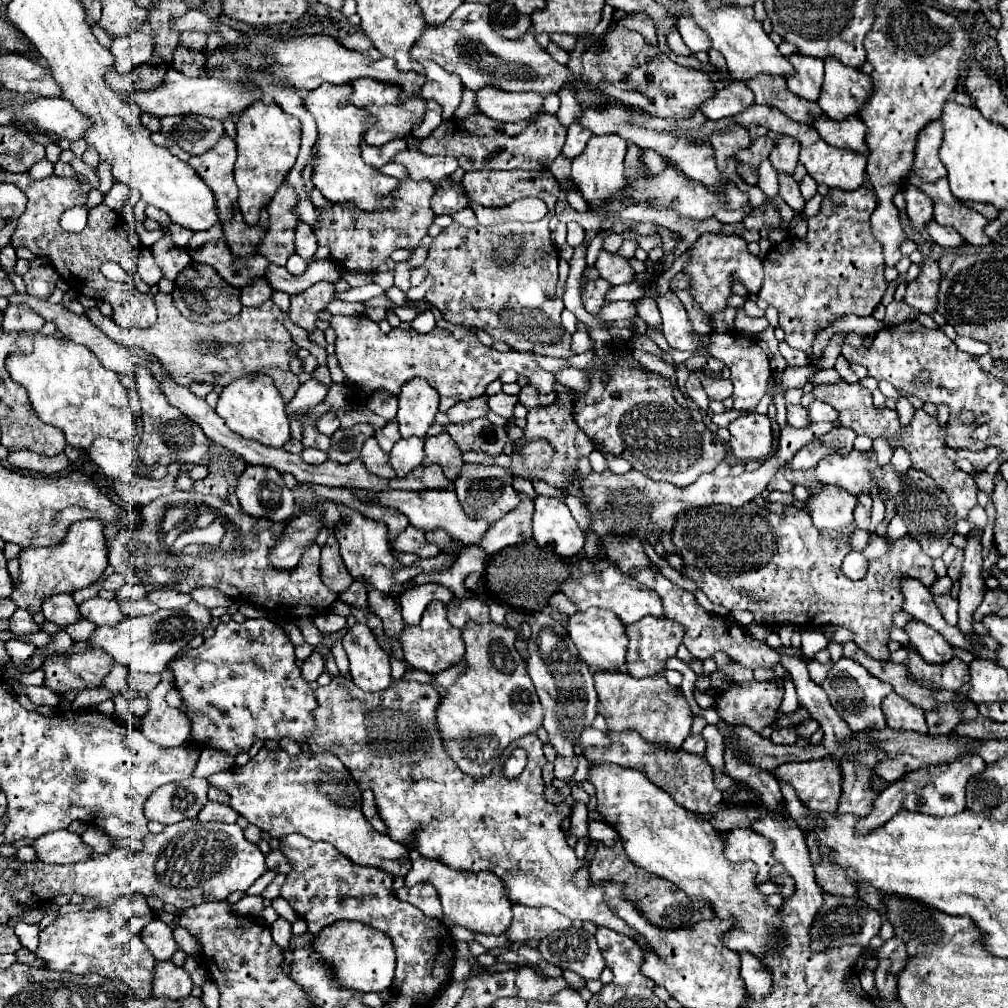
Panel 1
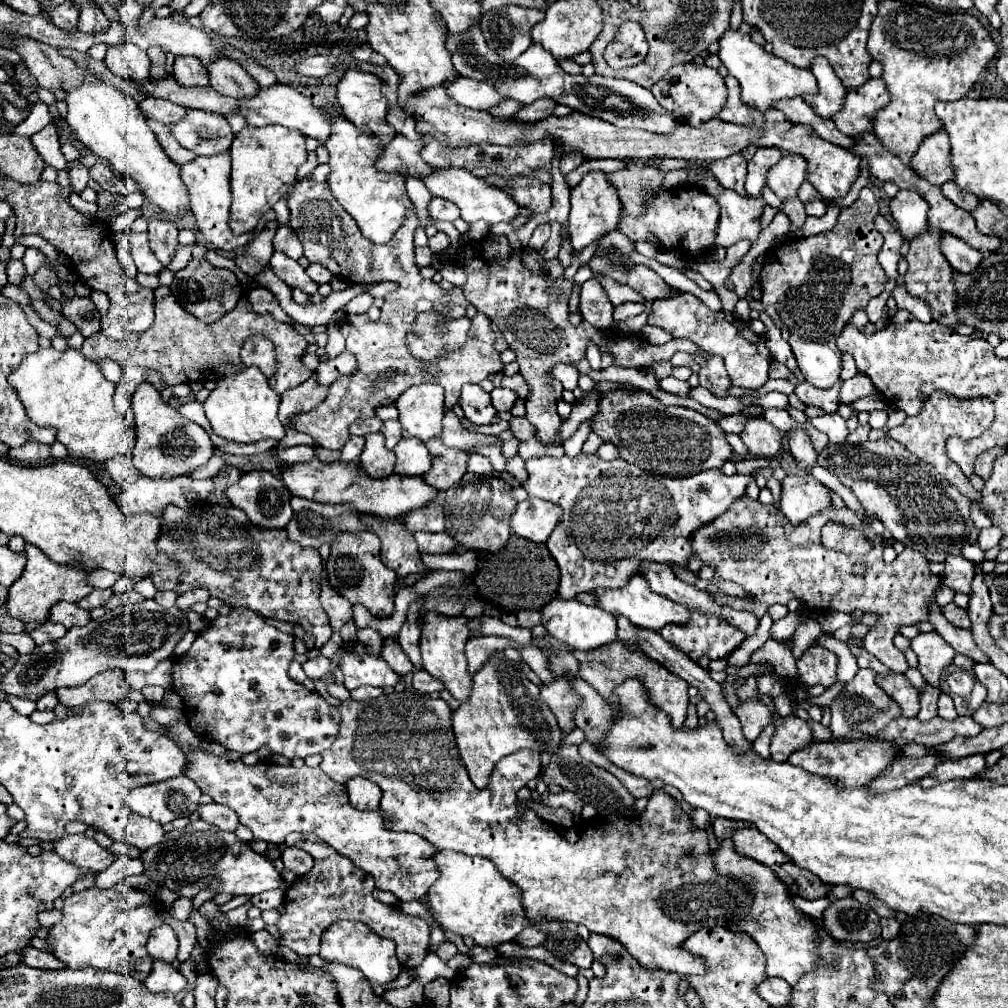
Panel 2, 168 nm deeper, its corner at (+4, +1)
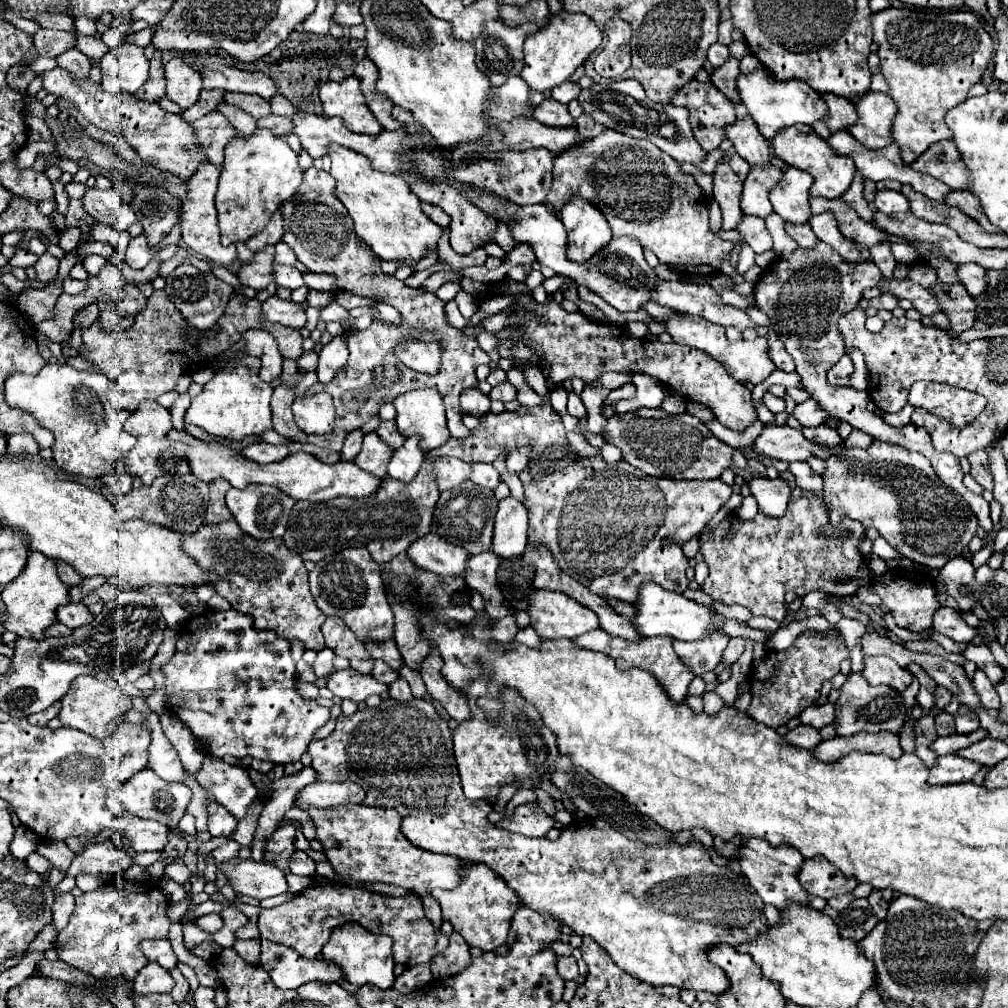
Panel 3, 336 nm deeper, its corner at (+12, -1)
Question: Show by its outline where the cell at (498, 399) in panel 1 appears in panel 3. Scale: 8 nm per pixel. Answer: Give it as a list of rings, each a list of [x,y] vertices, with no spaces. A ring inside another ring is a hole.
[[[504,381],[504,383],[496,385],[496,387],[492,387],[490,399],[498,399],[498,401],[502,401],[502,403],[508,403],[508,401],[516,399],[516,389],[514,389],[508,381]]]

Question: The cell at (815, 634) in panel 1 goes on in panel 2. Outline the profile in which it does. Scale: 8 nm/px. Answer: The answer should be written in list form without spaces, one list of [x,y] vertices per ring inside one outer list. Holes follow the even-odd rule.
[[[822,635],[818,639],[818,645],[830,649],[832,653],[836,653],[838,657],[837,680],[842,683],[848,683],[859,669],[856,659],[852,657],[852,653],[848,649],[848,645],[836,641],[832,635]]]

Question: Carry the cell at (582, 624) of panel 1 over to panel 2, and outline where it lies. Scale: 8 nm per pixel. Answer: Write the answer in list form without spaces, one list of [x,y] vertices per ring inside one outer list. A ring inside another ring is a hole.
[[[562,597],[552,599],[542,609],[542,623],[554,639],[562,641],[564,645],[568,645],[576,651],[592,651],[592,649],[614,643],[616,641],[616,629],[618,629],[612,613],[604,613],[602,609],[588,607],[576,599],[562,599]]]

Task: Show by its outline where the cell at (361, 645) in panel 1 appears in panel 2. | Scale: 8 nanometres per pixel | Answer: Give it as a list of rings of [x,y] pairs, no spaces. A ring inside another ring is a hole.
[[[342,651],[340,667],[344,673],[344,685],[350,691],[362,685],[394,687],[400,681],[400,677],[388,667],[388,663],[384,663],[384,659],[368,653],[356,655],[352,651]]]

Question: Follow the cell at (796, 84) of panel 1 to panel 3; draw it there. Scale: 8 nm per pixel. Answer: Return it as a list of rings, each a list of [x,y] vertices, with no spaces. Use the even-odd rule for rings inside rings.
[[[826,93],[822,95],[824,101],[828,103],[828,111],[830,111],[830,119],[828,119],[828,125],[826,123],[816,123],[814,125],[814,131],[822,137],[822,139],[830,139],[834,133],[838,131],[844,131],[848,129],[850,125],[854,125],[858,121],[858,113],[856,113],[856,107],[844,99],[844,97],[838,97],[838,95],[832,95],[832,93]]]

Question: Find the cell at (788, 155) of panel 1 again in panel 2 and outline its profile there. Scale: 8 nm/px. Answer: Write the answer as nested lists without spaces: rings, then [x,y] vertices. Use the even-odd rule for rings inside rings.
[[[784,153],[782,159],[768,171],[768,187],[778,195],[778,199],[796,197],[798,187],[806,179],[806,161],[800,155]]]

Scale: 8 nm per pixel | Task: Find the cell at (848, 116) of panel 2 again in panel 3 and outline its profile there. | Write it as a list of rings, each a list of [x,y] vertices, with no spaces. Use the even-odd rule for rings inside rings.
[[[868,91],[856,105],[860,123],[852,127],[852,135],[868,149],[882,149],[892,143],[892,123],[898,113],[896,101],[886,93]]]

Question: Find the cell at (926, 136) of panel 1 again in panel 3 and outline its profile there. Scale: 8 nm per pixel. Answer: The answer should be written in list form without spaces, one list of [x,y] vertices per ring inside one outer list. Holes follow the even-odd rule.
[[[952,141],[932,145],[924,155],[920,155],[920,159],[916,159],[916,163],[912,163],[912,169],[940,179],[950,189],[968,189],[970,185],[968,167],[960,159],[960,151]]]

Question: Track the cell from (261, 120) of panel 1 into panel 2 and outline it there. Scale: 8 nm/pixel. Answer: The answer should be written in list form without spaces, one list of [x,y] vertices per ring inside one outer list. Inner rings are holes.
[[[280,125],[244,127],[232,141],[232,231],[252,233],[260,217],[296,183],[296,171],[306,161],[304,135]]]

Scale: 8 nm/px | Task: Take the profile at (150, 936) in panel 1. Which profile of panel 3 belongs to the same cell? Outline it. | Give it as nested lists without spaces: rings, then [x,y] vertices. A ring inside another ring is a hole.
[[[168,939],[144,941],[144,943],[140,943],[140,949],[148,957],[148,961],[156,961],[158,965],[162,965],[168,971],[176,969],[176,965],[178,965],[178,959],[176,959],[176,955],[174,955],[172,945],[170,945]]]

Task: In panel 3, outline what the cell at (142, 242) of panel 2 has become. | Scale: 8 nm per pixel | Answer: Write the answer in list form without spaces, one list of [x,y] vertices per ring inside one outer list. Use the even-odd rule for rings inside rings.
[[[138,235],[130,241],[128,251],[126,251],[126,263],[132,269],[144,269],[148,265],[148,261],[152,259],[152,251],[148,247],[146,235]]]

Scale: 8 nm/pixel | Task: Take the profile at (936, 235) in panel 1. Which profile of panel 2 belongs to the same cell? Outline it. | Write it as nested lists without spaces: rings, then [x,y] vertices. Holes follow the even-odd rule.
[[[950,233],[940,235],[940,249],[942,249],[944,257],[948,259],[948,263],[960,273],[970,273],[972,269],[976,269],[976,265],[982,259],[980,251],[972,249],[966,241],[962,241],[960,237],[954,237]]]

